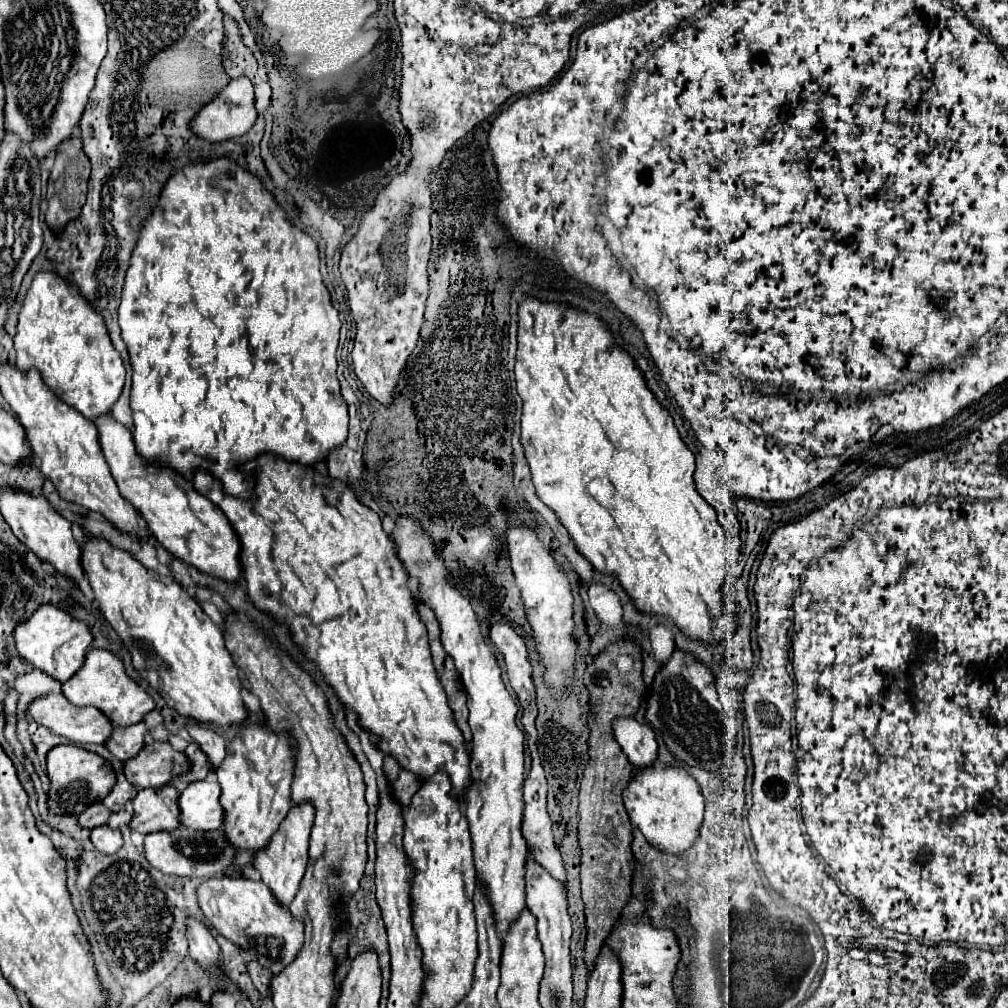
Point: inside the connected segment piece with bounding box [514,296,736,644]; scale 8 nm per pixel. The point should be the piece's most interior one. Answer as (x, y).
(605, 456)

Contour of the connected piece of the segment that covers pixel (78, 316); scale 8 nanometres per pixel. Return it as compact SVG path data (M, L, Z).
M54 272L34 276L18 314L14 350L18 368L38 368L46 386L88 420L110 412L122 392L126 368L110 342L102 314Z

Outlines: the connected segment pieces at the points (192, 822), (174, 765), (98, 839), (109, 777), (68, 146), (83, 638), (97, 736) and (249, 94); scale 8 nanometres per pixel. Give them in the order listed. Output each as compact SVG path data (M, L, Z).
M206 778L190 782L180 794L182 826L194 830L218 830L224 824L224 810L220 806L218 780Z
M168 742L146 744L138 756L124 766L126 778L138 788L158 788L172 782L176 776L190 772L190 762L182 752L176 752Z
M98 826L90 830L90 840L94 848L102 854L116 854L122 848L122 834L120 830L112 830L110 826Z
M60 744L48 752L48 778L48 806L56 814L82 814L82 810L102 800L116 784L116 774L108 760L72 744Z
M72 136L66 142L62 142L62 146L58 146L56 150L56 162L54 168L50 172L50 180L48 180L48 212L46 212L46 224L52 230L62 230L64 224L68 224L70 220L74 220L84 202L86 202L86 192L88 192L88 178L90 178L90 160L86 158L84 150L82 150L82 140Z
M42 604L28 622L20 624L14 630L14 638L16 638L16 648L24 660L28 660L38 670L46 672L48 676L52 676L60 682L70 680L74 676L74 672L78 672L82 668L86 650L90 648L90 644L94 640L86 622L70 616L68 612L64 612L62 608L58 608L54 604Z
M46 694L36 698L30 706L28 706L28 714L38 722L48 726L54 734L68 738L70 742L76 744L102 744L106 742L106 738L110 738L112 734L112 724L108 718L104 718L104 714L94 708L94 706L74 706L68 702L68 698L64 694Z
M248 78L232 80L212 102L208 102L200 114L192 120L192 132L208 142L222 142L228 138L238 138L246 134L256 122L256 108L254 108L254 86Z

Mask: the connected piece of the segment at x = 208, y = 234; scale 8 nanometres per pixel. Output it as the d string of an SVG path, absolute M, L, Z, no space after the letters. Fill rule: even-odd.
M206 158L206 162L194 162L190 166L186 166L186 170L180 170L178 174L172 174L170 182L166 182L166 186L162 188L162 200L158 200L158 206L154 208L154 214L150 214L146 220L142 220L142 226L140 226L140 234L138 234L138 242L132 250L132 256L130 256L130 268L126 272L126 282L124 282L124 290L122 290L122 302L120 302L120 308L118 308L118 322L120 322L120 328L122 328L122 338L128 346L128 352L130 352L130 364L132 364L132 394L130 394L130 408L134 412L134 442L136 442L136 450L138 454L142 454L146 460L156 460L160 464L168 464L172 466L176 472L184 474L186 478L192 478L192 472L194 468L208 468L224 486L224 492L230 494L230 496L238 496L238 498L254 498L250 494L254 494L254 480L248 478L248 474L242 474L240 470L236 470L240 464L260 456L262 452L274 452L286 460L296 460L296 462L302 462L302 464L316 464L316 462L324 462L326 456L342 446L342 442L346 440L346 434L348 434L348 410L346 410L346 402L342 400L342 394L340 394L340 384L338 384L338 378L336 378L336 348L338 348L338 332L340 332L340 320L338 320L338 312L336 308L332 306L330 302L330 294L328 294L328 288L324 286L322 282L322 274L320 274L320 258L318 258L318 244L316 240L302 232L300 228L296 228L288 216L286 216L286 210L276 202L274 194L266 190L264 182L256 176L256 174L250 174L248 170L242 170L242 166L238 166L232 158Z

